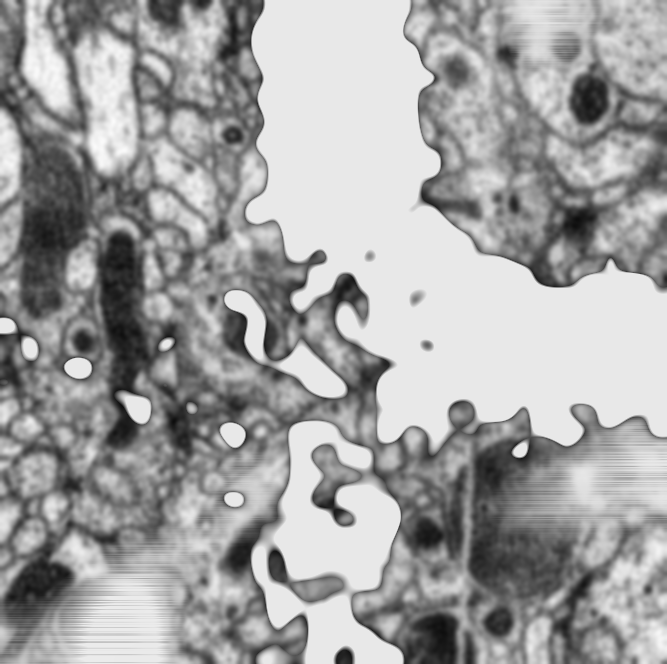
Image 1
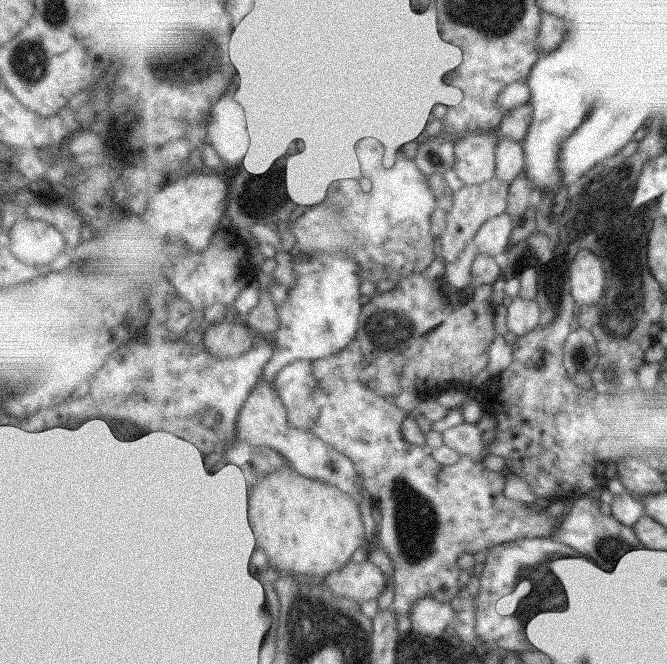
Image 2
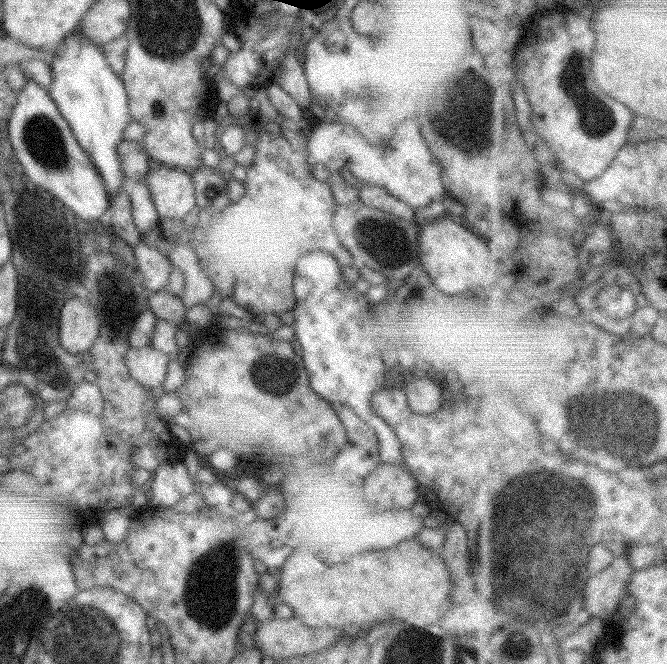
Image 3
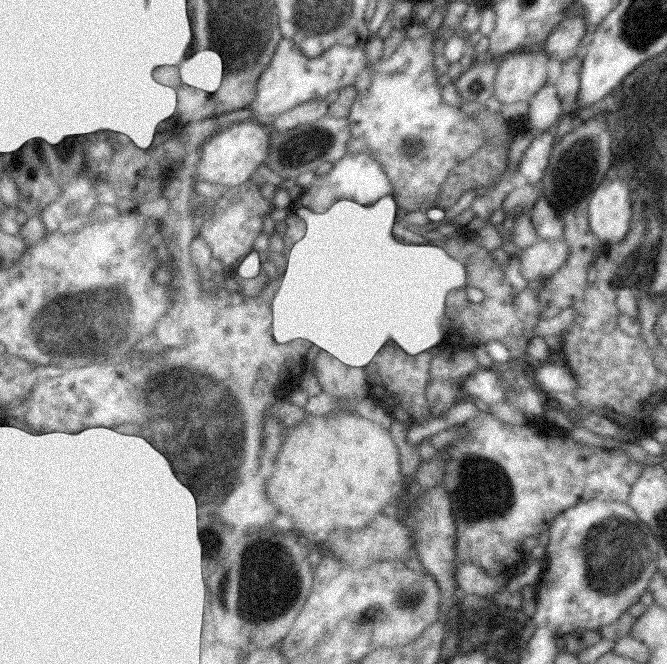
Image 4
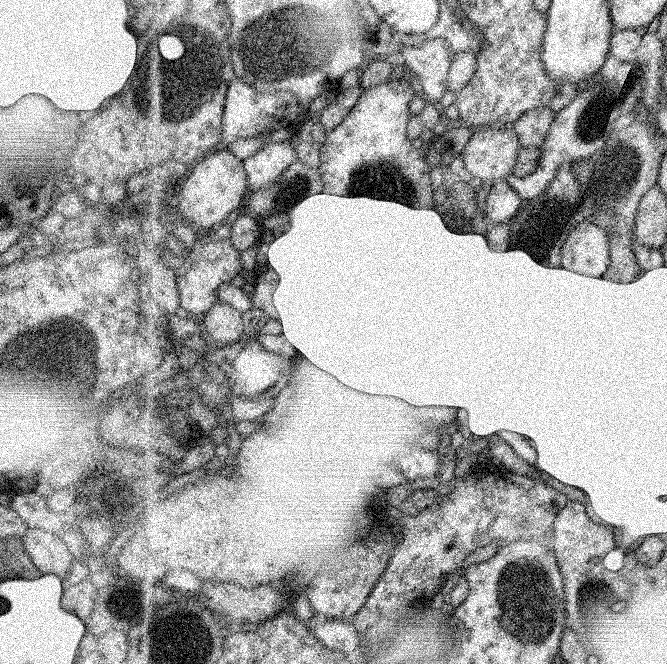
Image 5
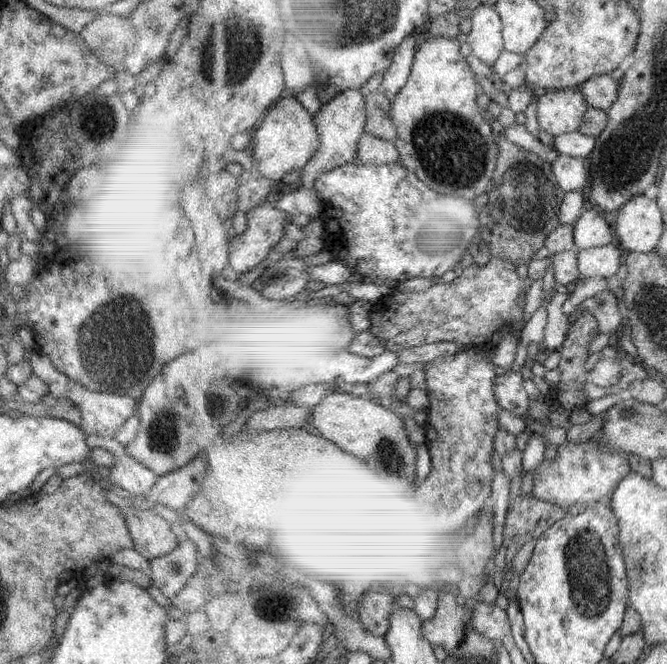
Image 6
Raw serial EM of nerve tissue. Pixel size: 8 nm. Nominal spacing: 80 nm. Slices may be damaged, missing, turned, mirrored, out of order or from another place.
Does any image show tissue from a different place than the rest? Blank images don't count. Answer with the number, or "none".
none

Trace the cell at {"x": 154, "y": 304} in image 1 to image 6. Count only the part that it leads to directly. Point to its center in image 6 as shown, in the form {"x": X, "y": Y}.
{"x": 605, "y": 261}

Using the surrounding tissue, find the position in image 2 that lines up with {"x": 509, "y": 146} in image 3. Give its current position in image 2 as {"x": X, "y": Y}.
{"x": 129, "y": 89}

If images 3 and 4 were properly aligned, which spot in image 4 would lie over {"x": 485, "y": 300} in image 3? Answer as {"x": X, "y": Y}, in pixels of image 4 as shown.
{"x": 191, "y": 200}

